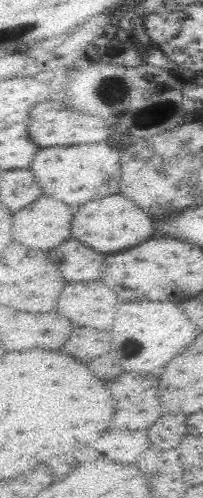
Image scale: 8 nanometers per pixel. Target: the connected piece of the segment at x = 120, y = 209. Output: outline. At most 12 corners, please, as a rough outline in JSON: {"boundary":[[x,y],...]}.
{"boundary":[[120,194],[90,200],[72,236],[118,252],[154,234],[152,220]]}

